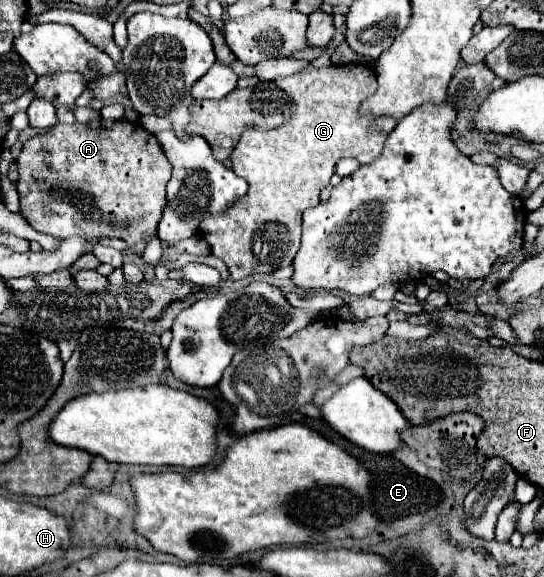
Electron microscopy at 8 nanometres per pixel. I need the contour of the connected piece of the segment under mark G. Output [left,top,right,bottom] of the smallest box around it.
[198,66,386,280]

